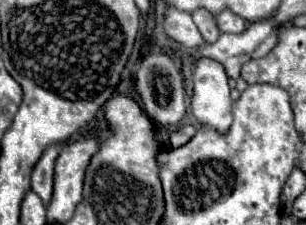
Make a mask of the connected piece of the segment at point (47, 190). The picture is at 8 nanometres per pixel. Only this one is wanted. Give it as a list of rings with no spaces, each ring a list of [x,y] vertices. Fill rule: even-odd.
[[[55,145],[47,147],[41,155],[41,159],[37,161],[33,175],[31,175],[31,189],[41,197],[41,201],[47,205],[53,193],[53,167],[55,167],[55,159],[57,159],[59,151]]]

